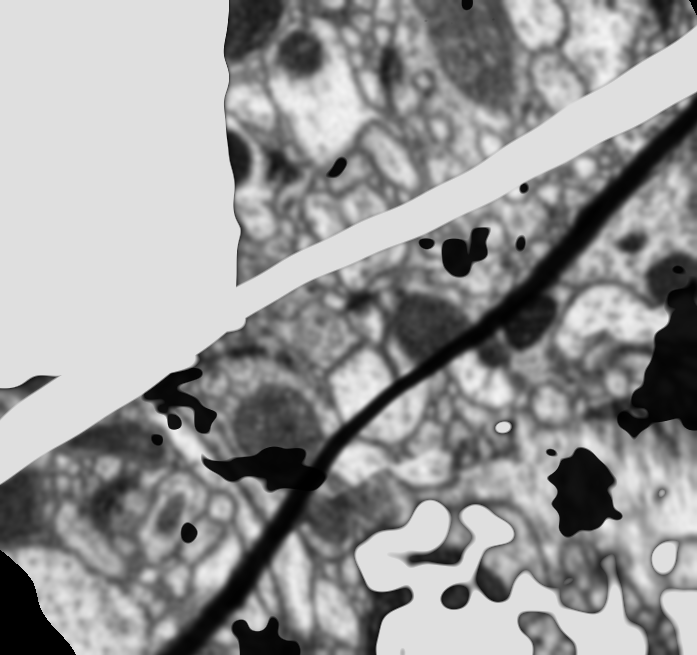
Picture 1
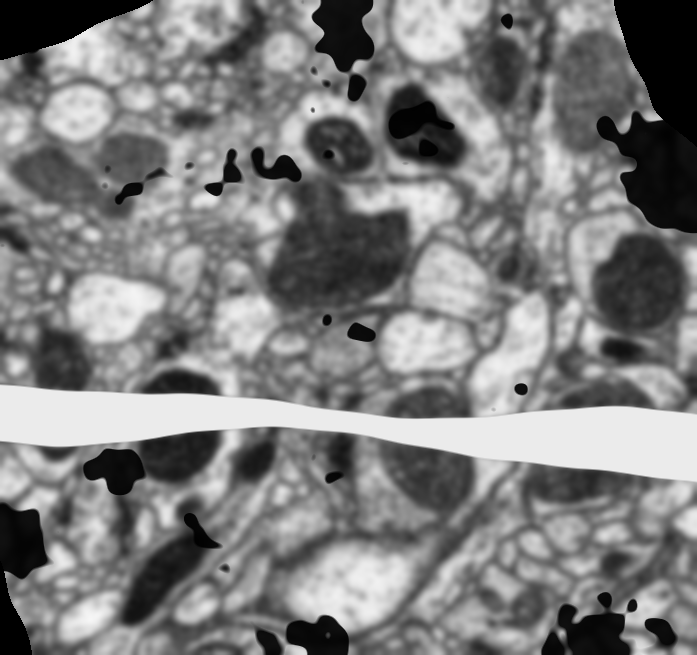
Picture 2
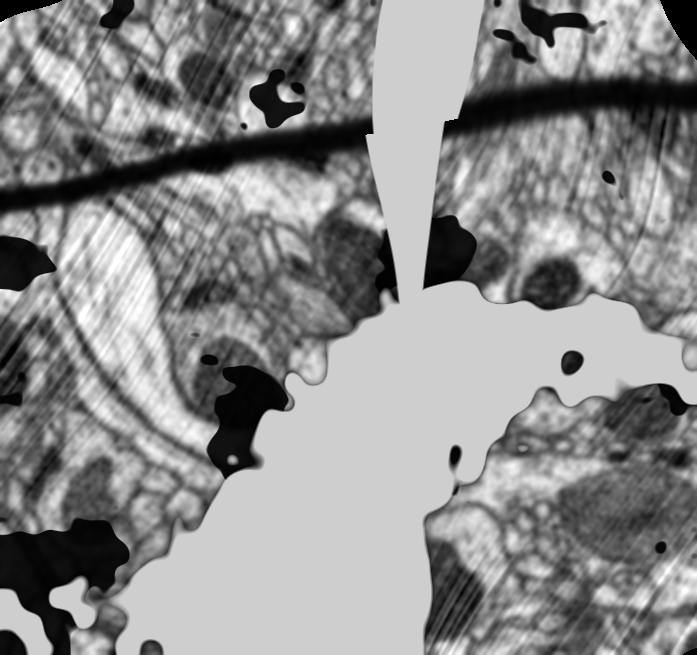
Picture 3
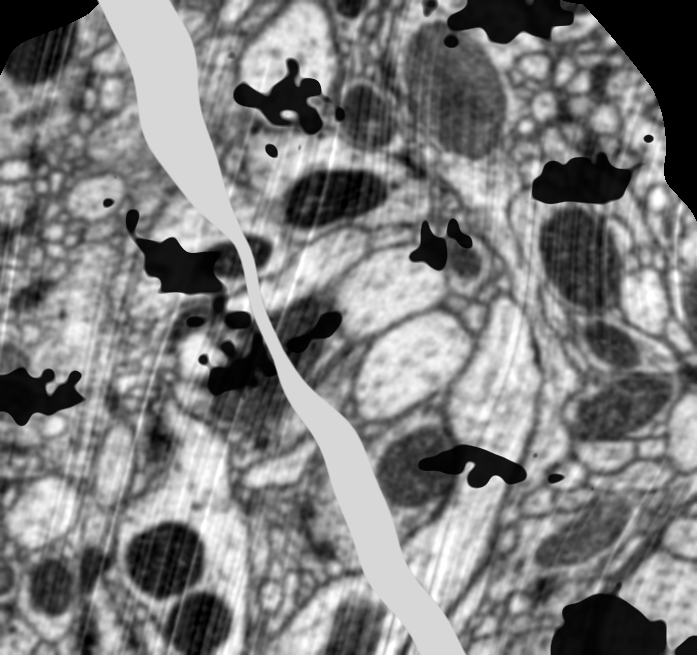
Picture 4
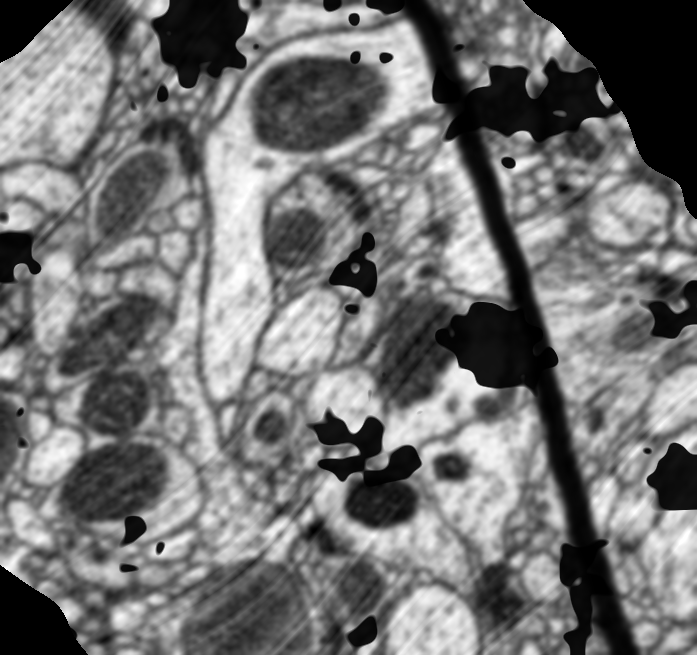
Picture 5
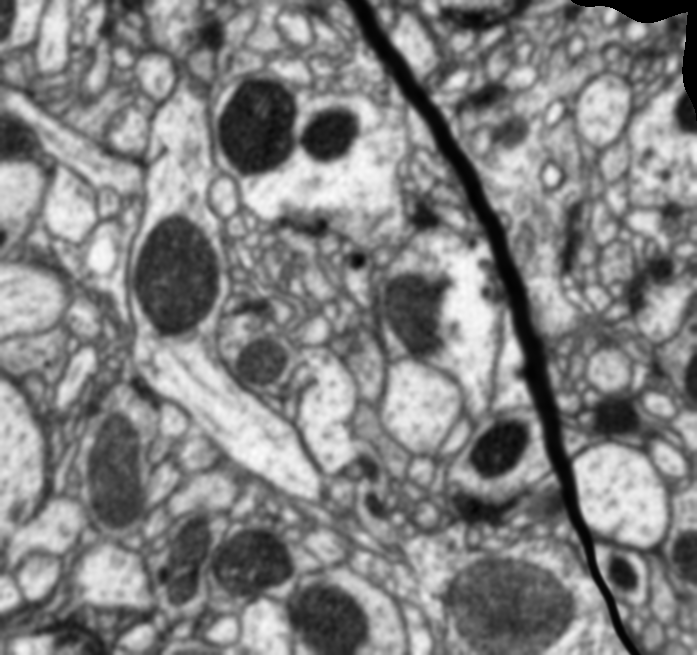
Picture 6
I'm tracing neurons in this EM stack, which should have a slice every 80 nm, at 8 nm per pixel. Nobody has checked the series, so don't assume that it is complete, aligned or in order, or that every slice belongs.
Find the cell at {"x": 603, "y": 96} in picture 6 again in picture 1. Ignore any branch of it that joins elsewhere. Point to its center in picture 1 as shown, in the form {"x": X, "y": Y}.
{"x": 535, "y": 15}

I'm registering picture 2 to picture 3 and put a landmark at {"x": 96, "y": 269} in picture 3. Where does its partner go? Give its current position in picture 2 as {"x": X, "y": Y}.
{"x": 323, "y": 599}

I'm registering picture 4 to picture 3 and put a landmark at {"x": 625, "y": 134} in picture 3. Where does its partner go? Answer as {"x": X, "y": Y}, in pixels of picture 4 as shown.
{"x": 53, "y": 229}

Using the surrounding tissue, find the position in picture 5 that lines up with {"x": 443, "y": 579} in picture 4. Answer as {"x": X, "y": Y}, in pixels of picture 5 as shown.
{"x": 247, "y": 142}

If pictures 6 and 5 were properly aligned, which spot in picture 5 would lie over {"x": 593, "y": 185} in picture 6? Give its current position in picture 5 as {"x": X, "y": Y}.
{"x": 611, "y": 448}

